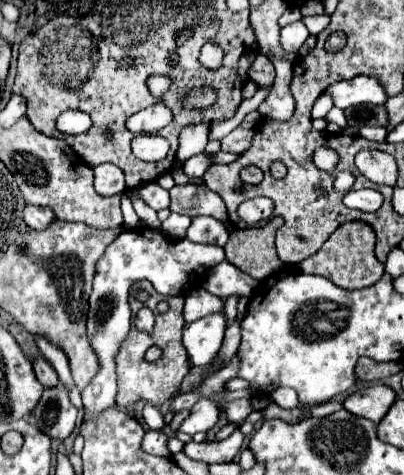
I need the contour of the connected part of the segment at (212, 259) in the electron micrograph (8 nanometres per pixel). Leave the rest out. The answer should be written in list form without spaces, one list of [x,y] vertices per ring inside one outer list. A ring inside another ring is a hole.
[[[142,227],[138,231],[126,231],[118,235],[108,247],[106,253],[96,263],[94,275],[94,289],[90,295],[90,309],[88,309],[88,323],[86,335],[88,341],[98,357],[98,373],[92,377],[90,385],[82,391],[82,403],[86,409],[86,417],[98,415],[108,407],[116,407],[116,355],[120,345],[130,333],[130,291],[132,285],[138,281],[148,279],[158,293],[164,297],[184,295],[188,289],[196,287],[206,271],[218,263],[222,263],[224,249],[220,245],[204,245],[194,243],[188,239],[172,239],[170,235]]]

